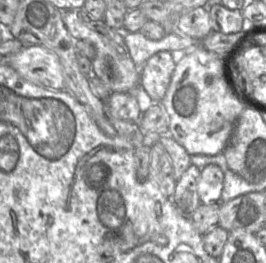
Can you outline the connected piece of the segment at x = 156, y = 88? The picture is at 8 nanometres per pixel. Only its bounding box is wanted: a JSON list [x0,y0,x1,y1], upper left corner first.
[140,51,177,103]

